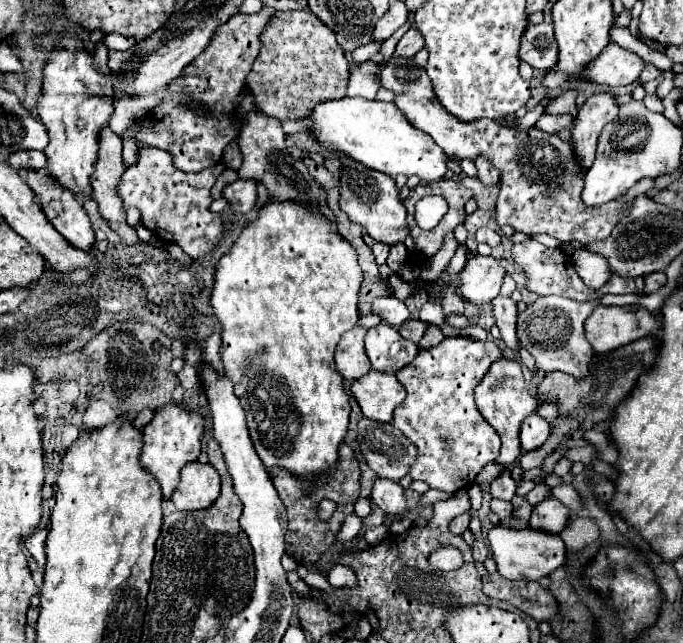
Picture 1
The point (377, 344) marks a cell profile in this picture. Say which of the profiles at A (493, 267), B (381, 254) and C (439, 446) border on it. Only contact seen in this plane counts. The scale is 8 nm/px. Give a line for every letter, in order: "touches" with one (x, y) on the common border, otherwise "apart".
A: apart
B: apart
C: touches (409, 363)

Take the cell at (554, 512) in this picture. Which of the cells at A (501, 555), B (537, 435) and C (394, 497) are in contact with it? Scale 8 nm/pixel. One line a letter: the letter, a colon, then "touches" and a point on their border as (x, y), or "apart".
A: touches (543, 530)
B: apart
C: apart

